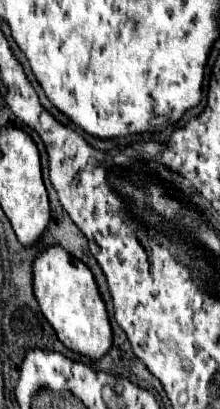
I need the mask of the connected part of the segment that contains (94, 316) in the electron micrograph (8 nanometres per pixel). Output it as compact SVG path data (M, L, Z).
M50 245L40 251L32 261L32 287L40 311L54 327L58 339L72 351L100 359L112 345L112 329L106 305L98 293L90 269L60 245Z

